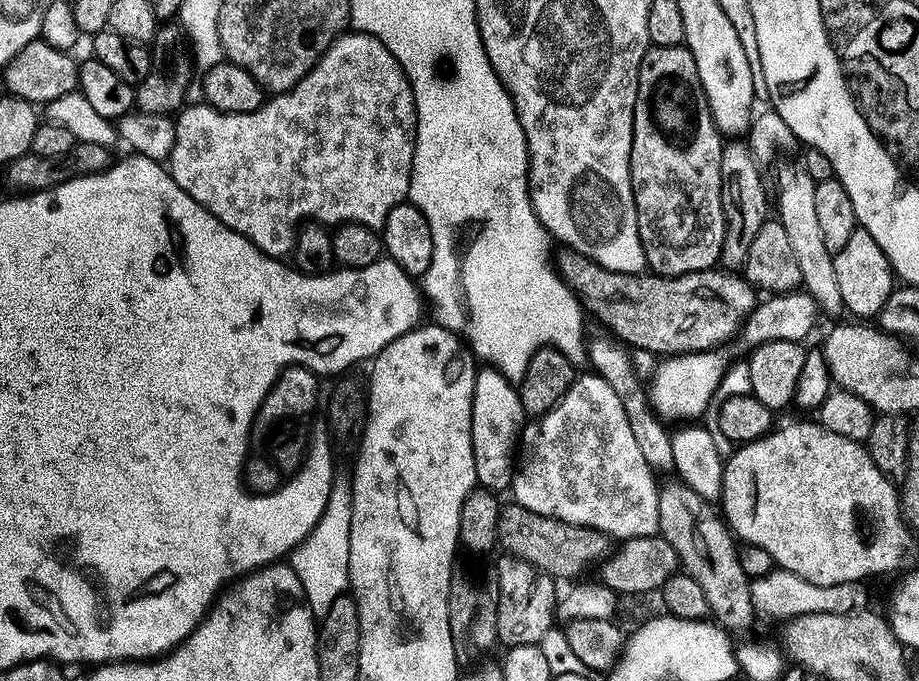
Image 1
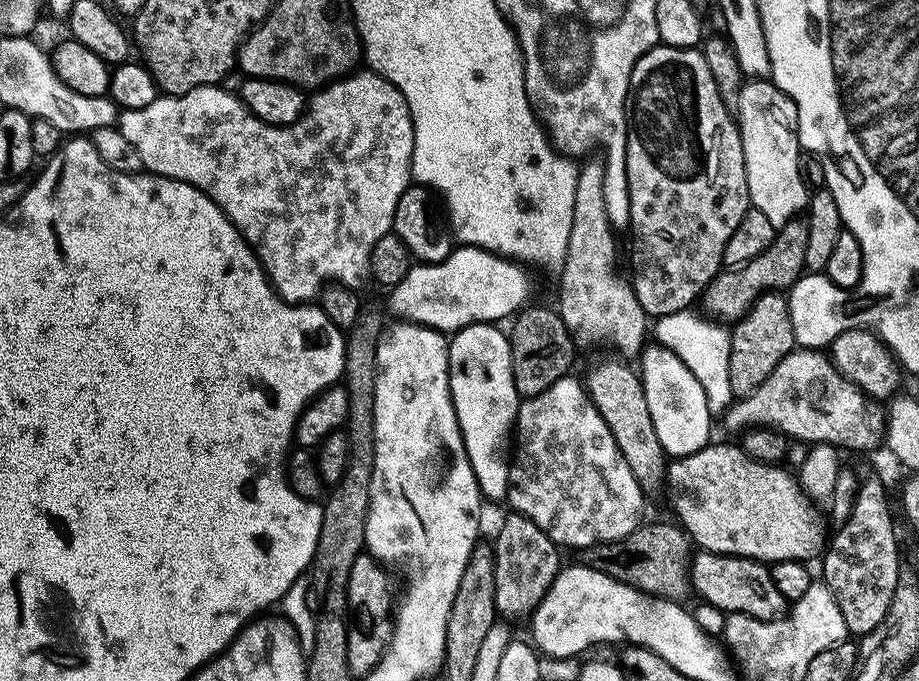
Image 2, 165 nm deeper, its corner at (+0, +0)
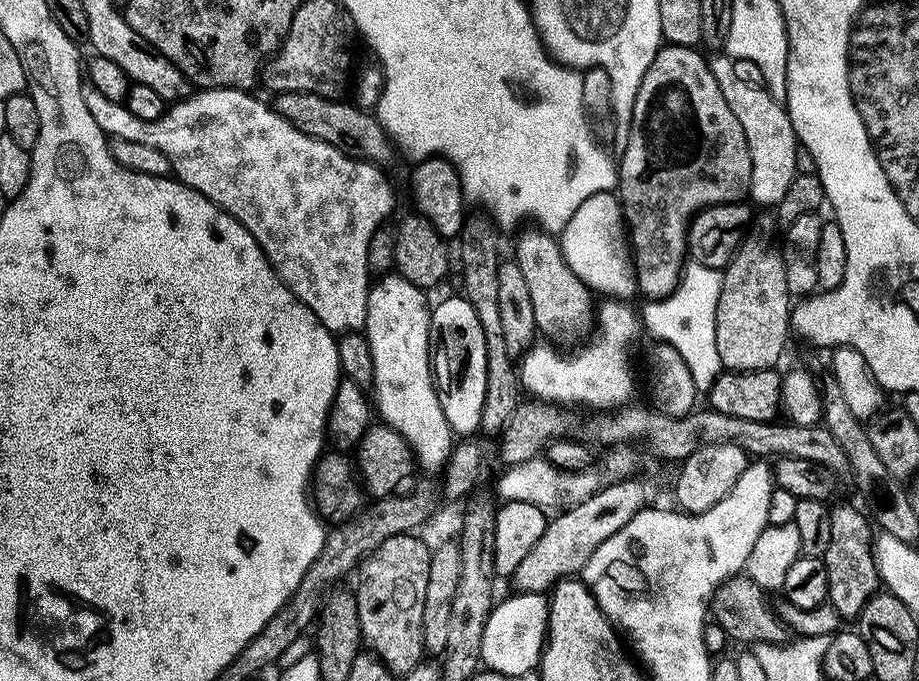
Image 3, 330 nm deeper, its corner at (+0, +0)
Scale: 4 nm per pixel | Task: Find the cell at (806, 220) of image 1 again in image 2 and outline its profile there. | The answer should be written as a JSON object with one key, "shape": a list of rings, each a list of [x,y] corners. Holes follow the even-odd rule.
{"shape":[[[756,82],[743,89],[738,111],[752,207],[755,211],[766,214],[766,218],[774,222],[777,230],[797,219],[810,203],[810,191],[808,192],[807,186],[804,185],[804,176],[800,173],[800,133],[789,121],[788,125],[776,113],[783,110],[783,103],[785,104],[782,94],[775,86]]]}

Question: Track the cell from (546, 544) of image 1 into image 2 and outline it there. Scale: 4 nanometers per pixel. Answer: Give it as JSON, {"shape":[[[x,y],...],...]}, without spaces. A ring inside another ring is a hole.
{"shape":[[[645,523],[637,528],[636,532],[627,536],[625,540],[614,544],[601,543],[599,546],[583,549],[583,563],[604,572],[608,576],[612,576],[615,580],[636,588],[640,592],[648,593],[649,596],[684,602],[687,596],[691,597],[693,595],[692,578],[690,575],[694,557],[693,541],[679,523],[647,524]]]}

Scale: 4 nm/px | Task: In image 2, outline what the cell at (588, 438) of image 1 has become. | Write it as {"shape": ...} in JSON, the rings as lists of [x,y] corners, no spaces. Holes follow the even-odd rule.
{"shape":[[[575,375],[554,382],[546,394],[524,400],[515,431],[518,435],[511,457],[507,503],[512,503],[519,515],[534,521],[554,543],[577,550],[591,548],[594,542],[614,544],[641,527],[646,493],[634,478],[634,470],[626,466],[626,458],[622,458],[610,426],[606,426],[606,418],[602,418],[587,387],[581,381],[579,384]]]}

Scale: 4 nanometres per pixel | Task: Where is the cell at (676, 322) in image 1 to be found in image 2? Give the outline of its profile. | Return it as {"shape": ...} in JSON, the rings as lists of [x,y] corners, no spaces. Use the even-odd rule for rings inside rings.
{"shape":[[[803,219],[792,220],[779,229],[772,246],[743,267],[721,271],[702,297],[702,305],[713,321],[732,326],[743,320],[751,308],[768,292],[787,293],[806,276],[806,249],[810,246],[810,230]]]}

